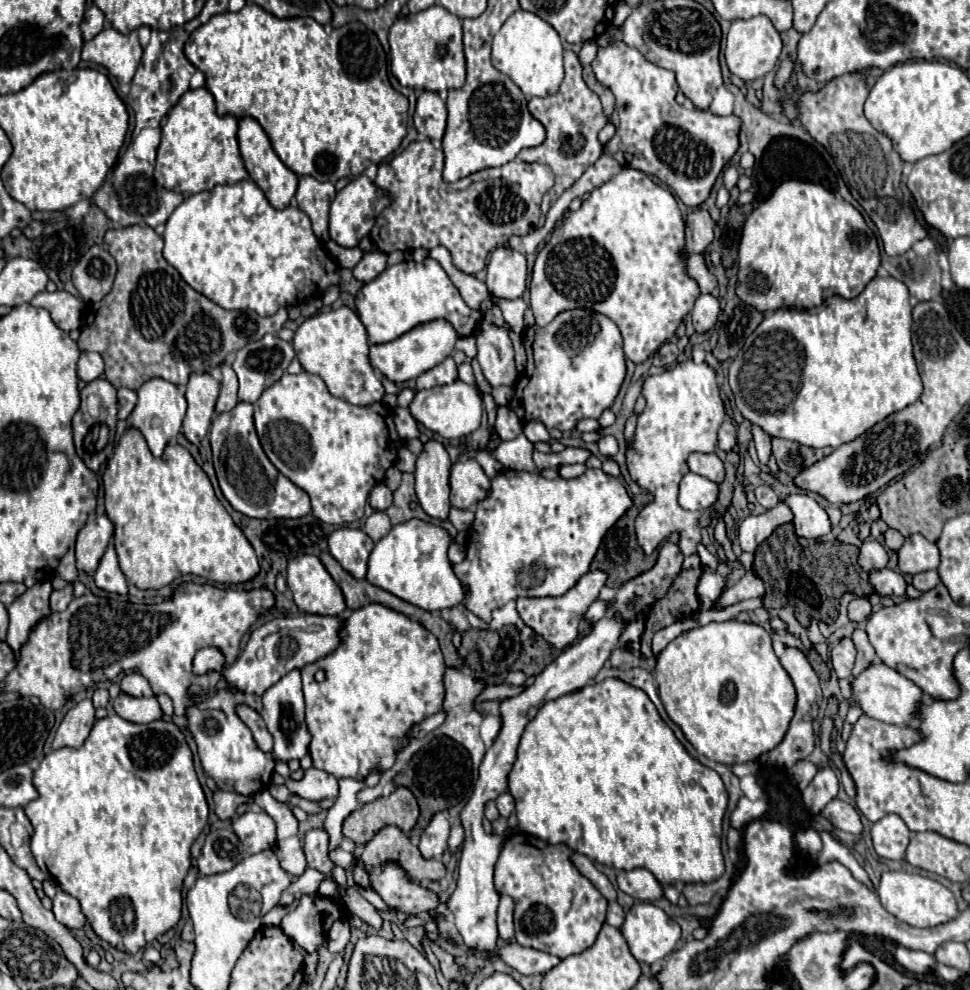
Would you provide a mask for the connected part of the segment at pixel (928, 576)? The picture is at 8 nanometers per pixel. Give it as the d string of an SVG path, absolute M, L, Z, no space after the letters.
M936 571L918 573L918 575L914 575L914 581L912 581L912 585L914 585L918 591L922 591L922 593L934 589L938 583L940 583L940 577L938 577Z

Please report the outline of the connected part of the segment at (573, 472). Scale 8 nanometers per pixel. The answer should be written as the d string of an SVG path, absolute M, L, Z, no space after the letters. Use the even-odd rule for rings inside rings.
M564 465L564 467L560 467L560 469L558 469L560 477L564 477L564 479L578 477L578 475L582 475L584 471L586 471L586 465Z

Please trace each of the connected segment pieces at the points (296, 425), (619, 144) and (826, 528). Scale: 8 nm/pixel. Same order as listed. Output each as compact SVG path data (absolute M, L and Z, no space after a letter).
M300 371L298 375L284 373L280 381L270 385L260 401L254 403L254 423L262 443L264 453L272 465L284 473L294 485L304 489L312 501L312 513L328 525L344 525L358 521L364 515L364 507L370 495L370 489L384 481L386 469L394 463L396 455L392 449L392 439L388 433L390 411L382 403L372 403L366 407L350 405L344 399L336 399L326 389L324 381L318 375Z
M624 43L598 49L592 69L596 79L614 93L620 115L616 135L604 145L604 155L614 157L622 167L658 177L688 207L704 203L722 167L738 149L740 119L736 115L718 117L678 105L674 101L678 93L674 73L652 65L638 49Z
M788 495L786 505L794 513L794 529L798 537L816 539L830 533L830 521L826 511L808 495Z

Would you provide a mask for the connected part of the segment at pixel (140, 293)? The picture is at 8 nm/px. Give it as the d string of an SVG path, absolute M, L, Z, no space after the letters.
M132 225L124 229L110 229L104 235L104 249L116 259L118 273L112 291L86 311L82 335L78 339L80 351L96 351L106 363L104 377L116 389L128 387L138 389L144 381L152 377L162 377L174 385L186 385L192 373L210 373L214 367L222 365L226 357L250 341L258 341L266 333L278 335L288 319L286 309L280 309L274 317L260 317L254 311L226 311L204 295L196 293L180 273L168 265L162 257L164 241L148 225Z

